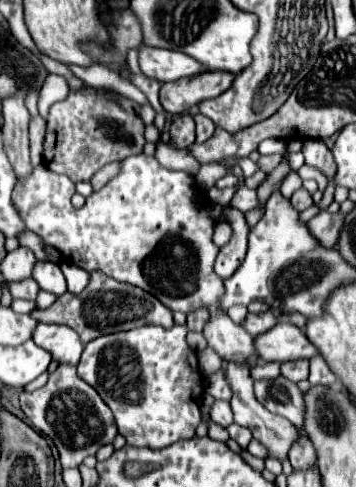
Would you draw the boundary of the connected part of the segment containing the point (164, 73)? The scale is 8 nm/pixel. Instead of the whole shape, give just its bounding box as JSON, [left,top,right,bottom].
[139,47,203,83]

